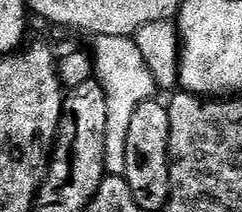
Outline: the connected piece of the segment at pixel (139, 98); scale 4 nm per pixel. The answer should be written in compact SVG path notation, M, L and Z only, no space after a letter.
M97 36L94 37L93 43L95 43L93 76L105 90L105 106L109 106L105 122L103 166L108 176L126 177L125 146L129 138L129 125L133 122L133 114L137 114L137 106L141 106L156 95L155 79L153 74L149 74L149 66L145 66L145 58L141 58L141 50L137 50L132 37Z

